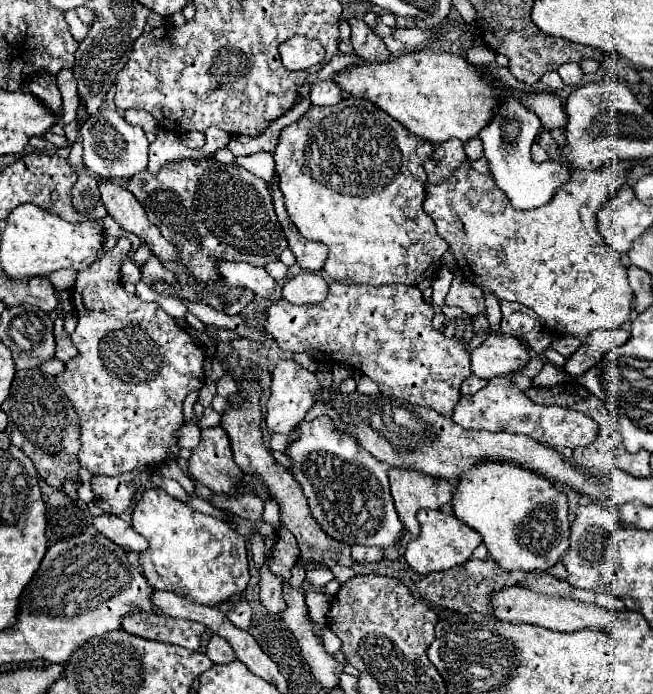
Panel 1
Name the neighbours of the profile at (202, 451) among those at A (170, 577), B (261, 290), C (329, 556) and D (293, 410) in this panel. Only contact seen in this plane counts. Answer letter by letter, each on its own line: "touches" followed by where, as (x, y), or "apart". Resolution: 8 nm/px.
A: apart
B: apart
C: touches (232, 450)
D: apart

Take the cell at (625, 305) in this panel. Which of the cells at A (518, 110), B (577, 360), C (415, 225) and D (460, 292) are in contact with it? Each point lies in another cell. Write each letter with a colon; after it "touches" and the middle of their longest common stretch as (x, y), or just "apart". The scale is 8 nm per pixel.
A: touches (534, 207)
B: touches (604, 329)
C: touches (433, 219)
D: touches (468, 279)

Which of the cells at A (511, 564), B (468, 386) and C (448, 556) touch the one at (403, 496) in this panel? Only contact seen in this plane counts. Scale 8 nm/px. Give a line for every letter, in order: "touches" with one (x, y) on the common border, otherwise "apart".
A: touches (453, 492)
B: apart
C: touches (419, 522)

